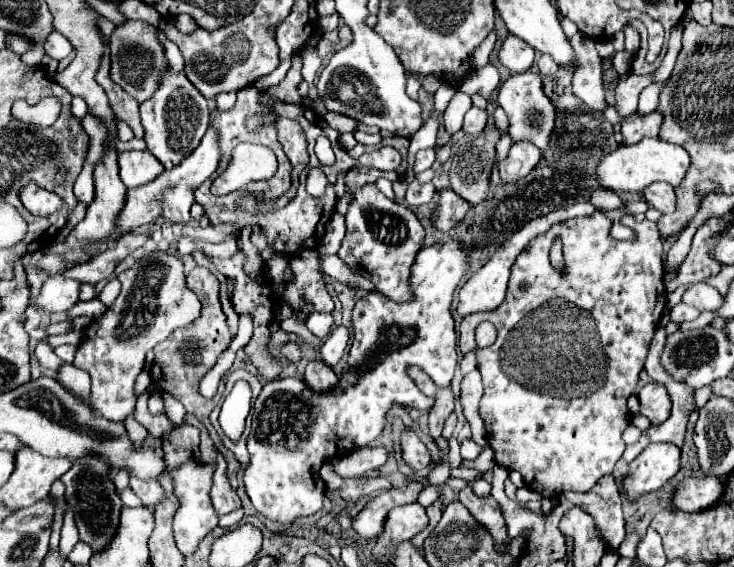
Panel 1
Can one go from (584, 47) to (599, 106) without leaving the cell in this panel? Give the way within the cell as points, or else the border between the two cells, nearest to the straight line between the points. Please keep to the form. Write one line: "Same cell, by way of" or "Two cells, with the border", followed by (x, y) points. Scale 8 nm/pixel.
Same cell, by way of (590, 77)

